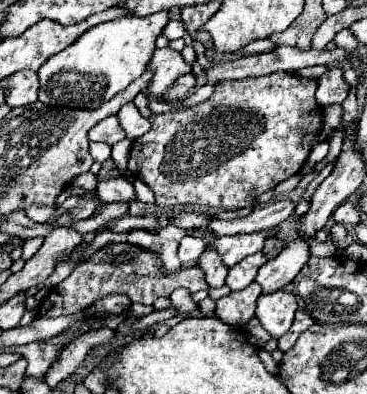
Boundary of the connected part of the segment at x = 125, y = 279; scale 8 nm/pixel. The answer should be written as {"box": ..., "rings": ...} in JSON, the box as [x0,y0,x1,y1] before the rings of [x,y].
{"box":[39,244,231,318],"rings":[[[111,244],[95,252],[89,260],[81,262],[73,268],[73,272],[57,286],[53,286],[49,296],[41,302],[39,314],[53,318],[53,316],[67,316],[67,314],[81,314],[93,302],[101,300],[109,294],[127,294],[131,302],[153,304],[159,296],[171,296],[175,288],[189,288],[189,292],[208,290],[209,297],[214,301],[228,295],[231,290],[227,285],[219,288],[210,288],[203,278],[203,270],[199,266],[181,268],[179,272],[165,272],[153,252],[147,252],[133,244]]]}

